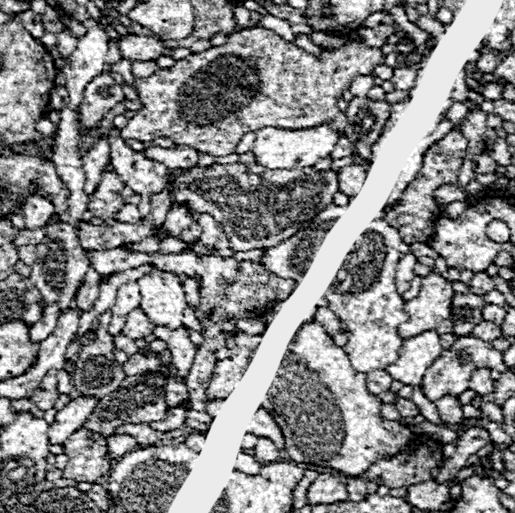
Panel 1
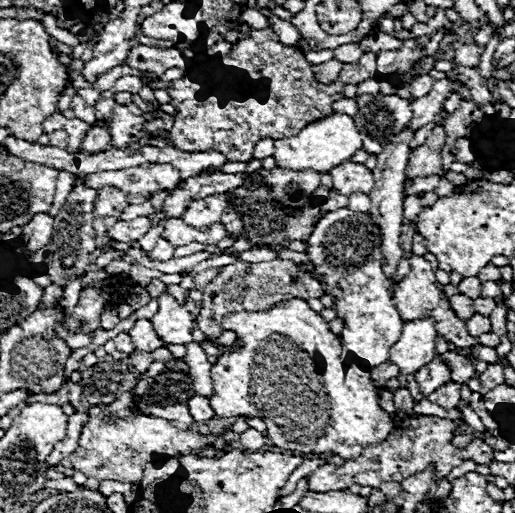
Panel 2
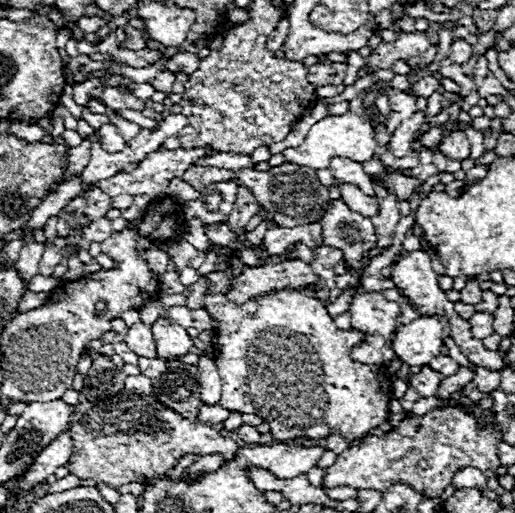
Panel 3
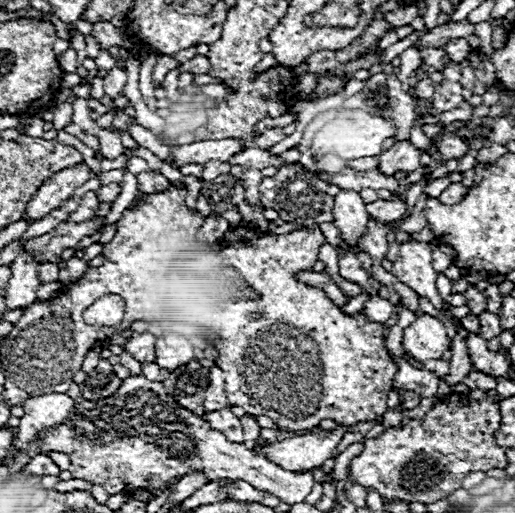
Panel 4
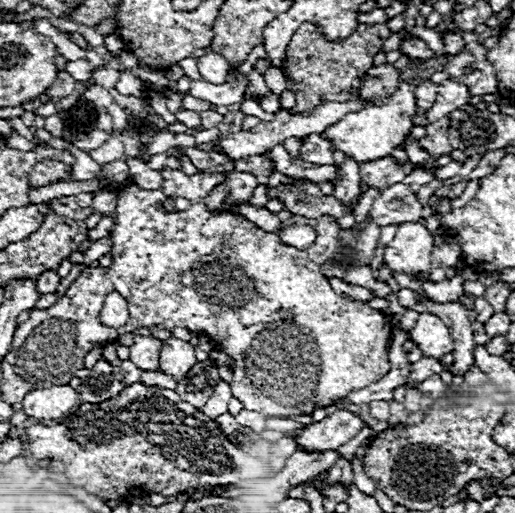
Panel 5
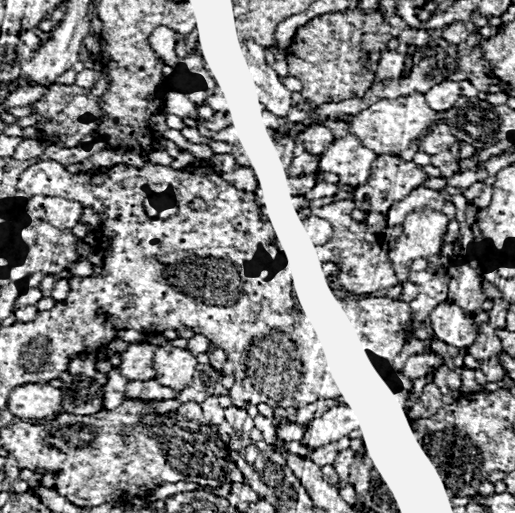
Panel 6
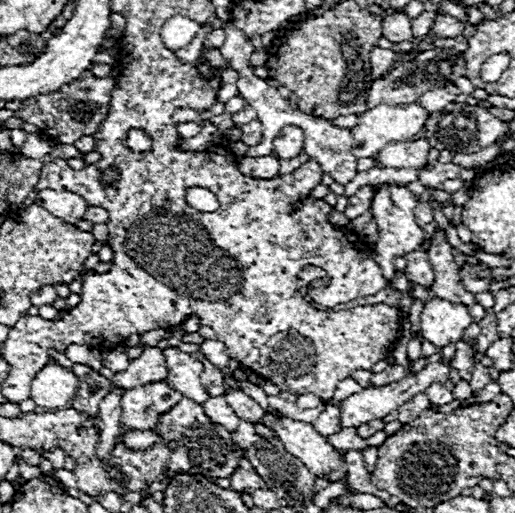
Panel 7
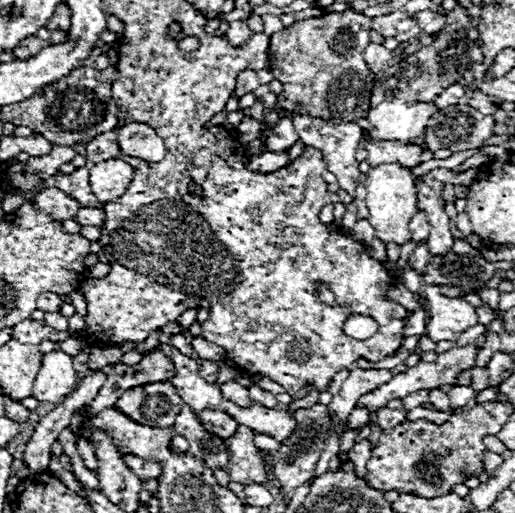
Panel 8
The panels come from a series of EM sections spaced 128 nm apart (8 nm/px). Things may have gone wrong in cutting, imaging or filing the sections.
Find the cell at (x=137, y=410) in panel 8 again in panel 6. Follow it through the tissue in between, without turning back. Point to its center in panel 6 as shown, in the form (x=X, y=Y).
(x=145, y=391)

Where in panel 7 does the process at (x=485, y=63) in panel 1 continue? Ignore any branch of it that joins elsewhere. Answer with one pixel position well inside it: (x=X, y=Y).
(x=445, y=28)

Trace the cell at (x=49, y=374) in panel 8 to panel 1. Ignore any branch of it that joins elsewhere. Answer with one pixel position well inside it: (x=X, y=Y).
(x=13, y=471)

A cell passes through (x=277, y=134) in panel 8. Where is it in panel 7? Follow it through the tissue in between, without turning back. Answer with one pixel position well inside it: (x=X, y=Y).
(x=290, y=144)

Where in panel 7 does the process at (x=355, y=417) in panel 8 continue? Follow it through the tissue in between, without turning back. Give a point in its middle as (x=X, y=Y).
(x=347, y=439)

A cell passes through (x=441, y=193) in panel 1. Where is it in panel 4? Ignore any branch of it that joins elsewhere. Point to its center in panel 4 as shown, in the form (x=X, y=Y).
(x=357, y=181)

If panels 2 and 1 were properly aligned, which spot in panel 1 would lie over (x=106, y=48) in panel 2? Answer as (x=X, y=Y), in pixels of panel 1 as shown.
(x=91, y=40)

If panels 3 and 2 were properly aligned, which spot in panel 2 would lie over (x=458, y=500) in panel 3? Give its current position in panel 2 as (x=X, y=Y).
(x=458, y=500)

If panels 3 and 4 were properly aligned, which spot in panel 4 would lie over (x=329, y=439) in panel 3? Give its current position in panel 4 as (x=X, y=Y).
(x=329, y=439)

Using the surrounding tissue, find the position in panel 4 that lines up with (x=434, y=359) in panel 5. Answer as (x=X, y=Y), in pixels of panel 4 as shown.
(x=434, y=359)

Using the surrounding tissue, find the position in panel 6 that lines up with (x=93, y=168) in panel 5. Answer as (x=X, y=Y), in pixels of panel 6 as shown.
(x=82, y=173)

